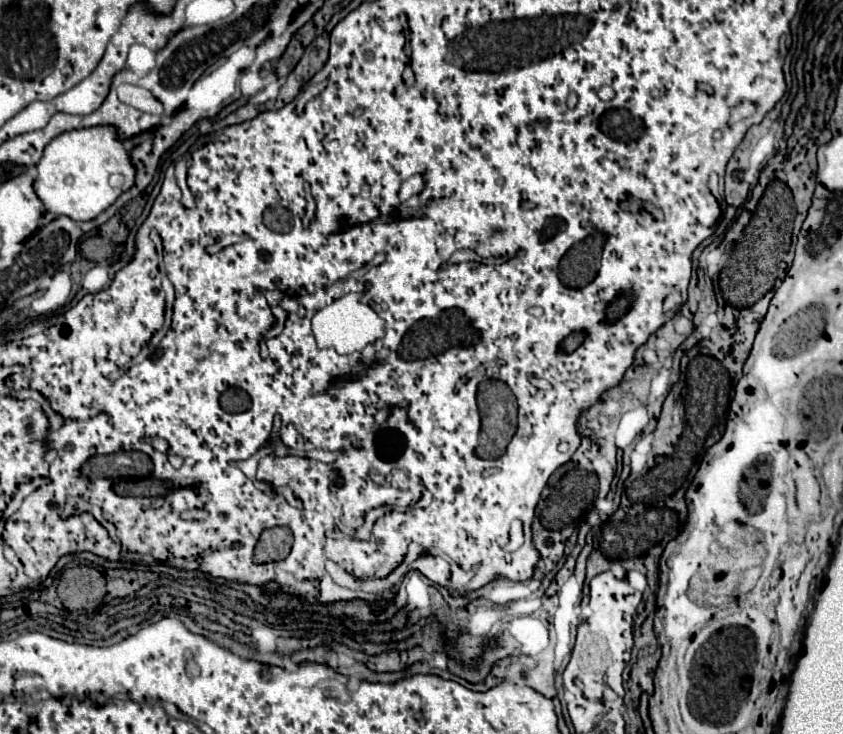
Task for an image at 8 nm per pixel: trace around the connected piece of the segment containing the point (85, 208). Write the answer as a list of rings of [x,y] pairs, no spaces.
[[[99,125],[91,129],[75,129],[61,133],[55,137],[47,147],[37,163],[37,175],[35,175],[35,193],[43,201],[45,209],[55,215],[67,215],[75,221],[89,221],[95,219],[101,211],[105,211],[121,193],[131,189],[135,183],[135,165],[131,165],[131,155],[125,149],[123,141],[117,135],[117,129],[111,129],[111,125]]]

